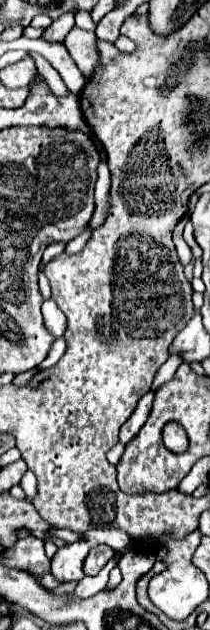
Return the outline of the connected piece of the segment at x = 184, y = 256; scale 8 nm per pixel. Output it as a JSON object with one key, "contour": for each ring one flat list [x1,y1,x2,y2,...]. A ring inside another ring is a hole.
{"contour":[[185,219,179,221,179,225,175,227,175,233,173,233,173,241,175,241,175,247,177,247,177,253,179,253,179,259,183,265,189,265,193,261,193,253,191,253,191,247,185,243,183,239,183,227,185,227]]}

